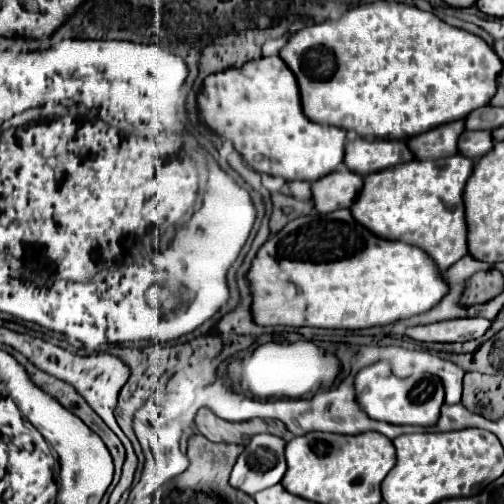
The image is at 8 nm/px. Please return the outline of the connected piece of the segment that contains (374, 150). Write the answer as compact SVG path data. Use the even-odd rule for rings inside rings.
M356 138L346 144L344 162L352 172L368 176L390 166L414 160L412 150L404 140L364 140Z

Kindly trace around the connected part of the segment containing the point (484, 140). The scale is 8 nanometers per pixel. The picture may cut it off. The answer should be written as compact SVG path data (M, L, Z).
M468 130L460 136L458 140L458 148L460 148L460 154L468 156L468 158L480 158L484 156L486 152L490 152L494 148L494 138L492 138L492 132L484 132L484 130Z

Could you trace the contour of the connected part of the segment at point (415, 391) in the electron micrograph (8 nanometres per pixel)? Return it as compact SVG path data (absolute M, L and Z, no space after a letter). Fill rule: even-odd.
M376 362L362 368L354 378L356 402L370 414L372 420L382 420L390 424L416 424L416 426L434 426L440 416L440 406L444 404L444 386L442 380L434 374L412 374L400 378L392 372L388 362Z

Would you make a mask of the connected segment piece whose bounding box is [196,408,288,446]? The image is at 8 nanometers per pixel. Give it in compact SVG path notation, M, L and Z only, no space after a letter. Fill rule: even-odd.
M200 408L196 414L196 428L210 442L234 442L246 446L254 434L274 434L280 438L288 438L288 430L280 420L246 420L246 422L228 422L218 418L208 408Z

